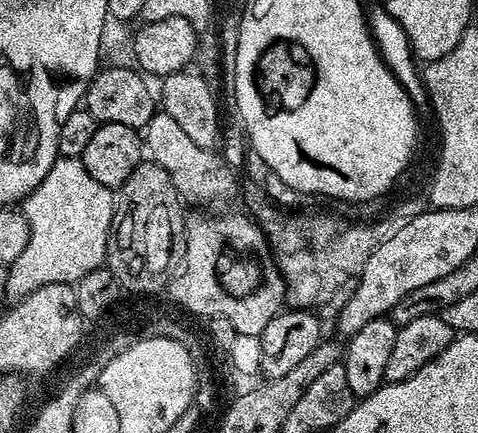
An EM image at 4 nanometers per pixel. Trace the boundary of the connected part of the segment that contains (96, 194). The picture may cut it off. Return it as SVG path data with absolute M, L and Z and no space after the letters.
M57 157L46 178L22 202L28 240L22 254L8 266L10 273L4 282L6 304L17 305L22 296L44 285L75 285L86 274L103 267L114 212L113 191L95 182L79 157Z

